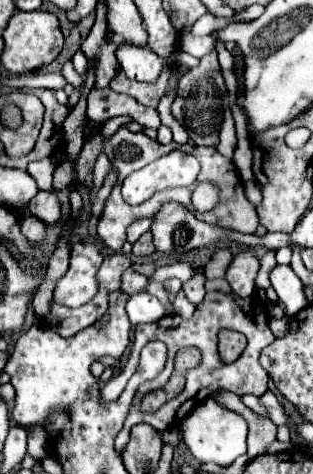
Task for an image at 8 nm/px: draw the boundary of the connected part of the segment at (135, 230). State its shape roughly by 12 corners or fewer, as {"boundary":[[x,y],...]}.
{"boundary":[[141,219],[129,227],[127,239],[135,243],[151,227],[153,219]]}

